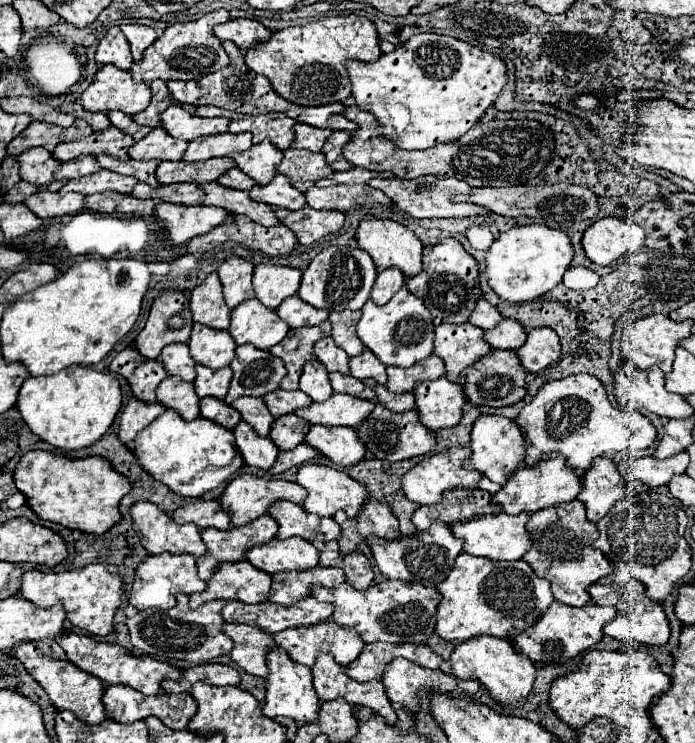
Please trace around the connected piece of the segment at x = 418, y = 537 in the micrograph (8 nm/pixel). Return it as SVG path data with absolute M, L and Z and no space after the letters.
M435 521L427 533L415 533L411 537L397 537L397 541L387 541L379 537L369 537L367 545L371 547L373 559L379 571L387 579L401 579L407 583L419 583L425 587L437 587L453 569L457 555L463 549L463 541L455 537L449 525Z

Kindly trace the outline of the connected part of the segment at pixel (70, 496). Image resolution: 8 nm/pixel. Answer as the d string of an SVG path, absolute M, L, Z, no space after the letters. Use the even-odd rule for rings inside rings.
M29 451L15 469L15 485L27 497L27 505L41 517L83 533L103 535L119 523L119 501L131 491L131 481L105 457L71 459L49 451Z

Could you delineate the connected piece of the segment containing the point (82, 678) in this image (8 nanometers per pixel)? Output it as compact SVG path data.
M31 641L17 645L15 647L15 657L25 665L25 669L31 673L31 677L45 689L45 693L49 695L51 703L57 709L67 709L77 719L81 719L85 723L91 723L91 725L101 723L101 721L107 719L105 705L101 701L101 697L105 693L105 685L103 685L103 681L99 681L99 677L81 671L71 661L53 659L47 651L43 651L43 647L39 647L37 643L31 643Z

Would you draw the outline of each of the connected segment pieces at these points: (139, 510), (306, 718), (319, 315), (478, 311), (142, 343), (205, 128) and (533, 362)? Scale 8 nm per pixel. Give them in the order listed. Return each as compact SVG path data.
M137 501L131 507L133 527L139 533L141 543L149 551L149 555L161 553L189 553L193 557L205 555L205 543L197 525L185 523L177 525L169 515L165 515L157 505L151 501Z
M273 649L267 653L267 665L271 673L267 677L267 701L265 701L263 713L271 719L285 715L295 719L297 723L315 723L319 717L319 697L313 689L311 669L291 661L287 653L281 649Z
M297 295L287 297L279 309L277 315L289 325L289 327L309 327L309 325L319 325L327 319L329 311L325 309L317 309L313 305L307 305L305 301L301 301Z
M481 297L481 299L477 301L471 317L469 317L469 323L471 323L471 325L477 325L477 327L481 327L481 329L493 329L501 319L503 319L503 315L501 315L487 299Z
M161 293L151 305L149 319L135 339L137 351L147 359L157 359L163 347L185 343L191 337L191 311L183 293Z
M171 105L161 113L163 127L167 129L169 135L185 141L193 141L203 135L217 135L217 133L227 133L229 129L229 119L225 117L197 117L189 115L181 105Z
M531 329L527 343L517 351L521 365L529 373L539 373L541 369L549 367L561 355L561 343L553 329Z

